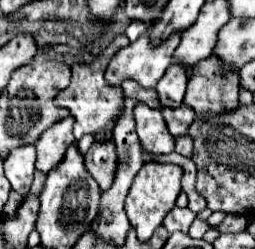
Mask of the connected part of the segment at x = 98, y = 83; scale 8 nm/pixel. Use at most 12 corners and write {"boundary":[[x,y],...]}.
{"boundary":[[117,35],[91,63],[73,63],[55,105],[75,117],[75,139],[109,131],[123,89],[105,81]]}

